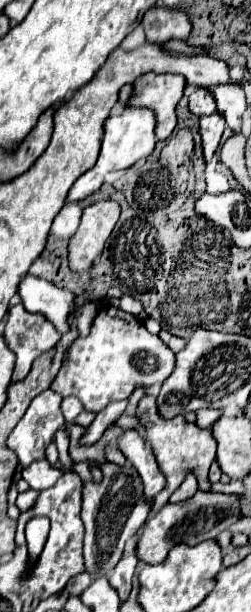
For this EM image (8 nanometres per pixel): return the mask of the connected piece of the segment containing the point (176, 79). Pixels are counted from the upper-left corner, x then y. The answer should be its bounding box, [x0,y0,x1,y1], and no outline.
[127,74,185,140]

